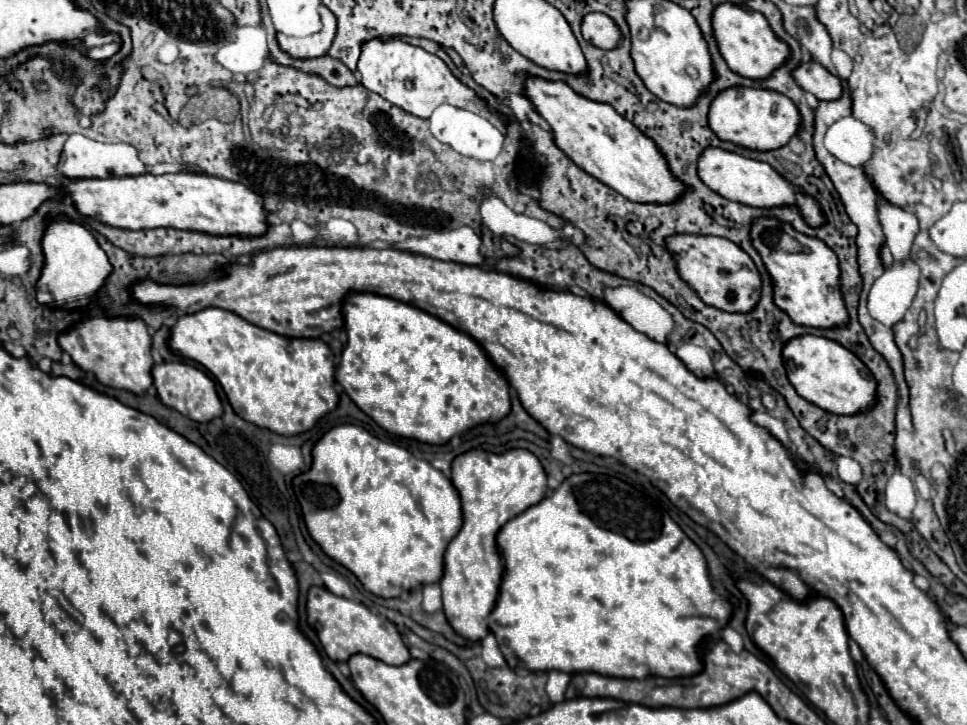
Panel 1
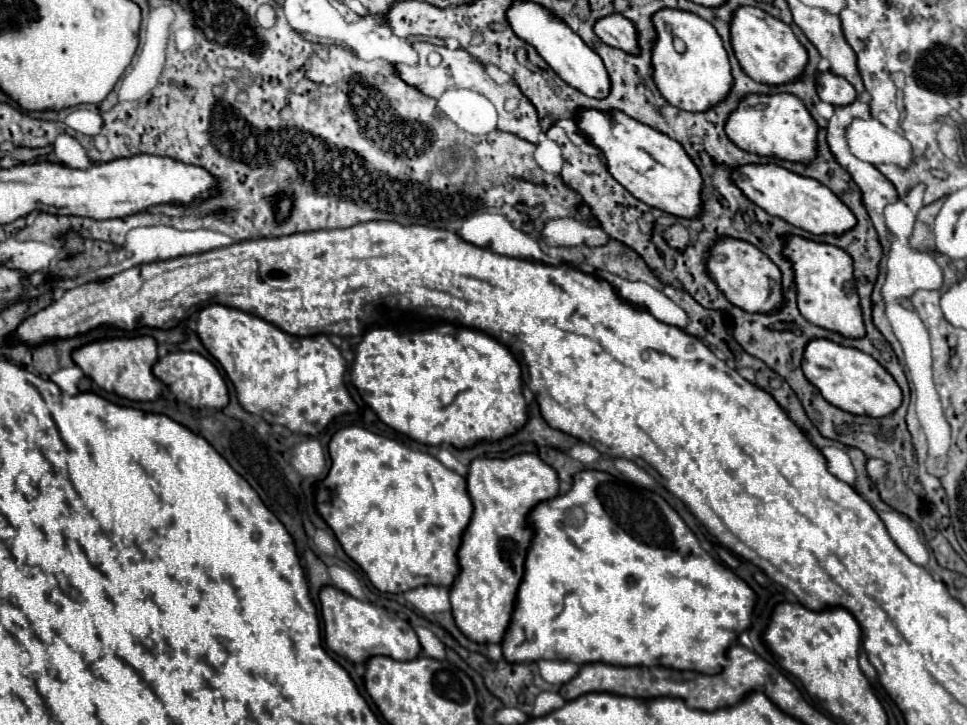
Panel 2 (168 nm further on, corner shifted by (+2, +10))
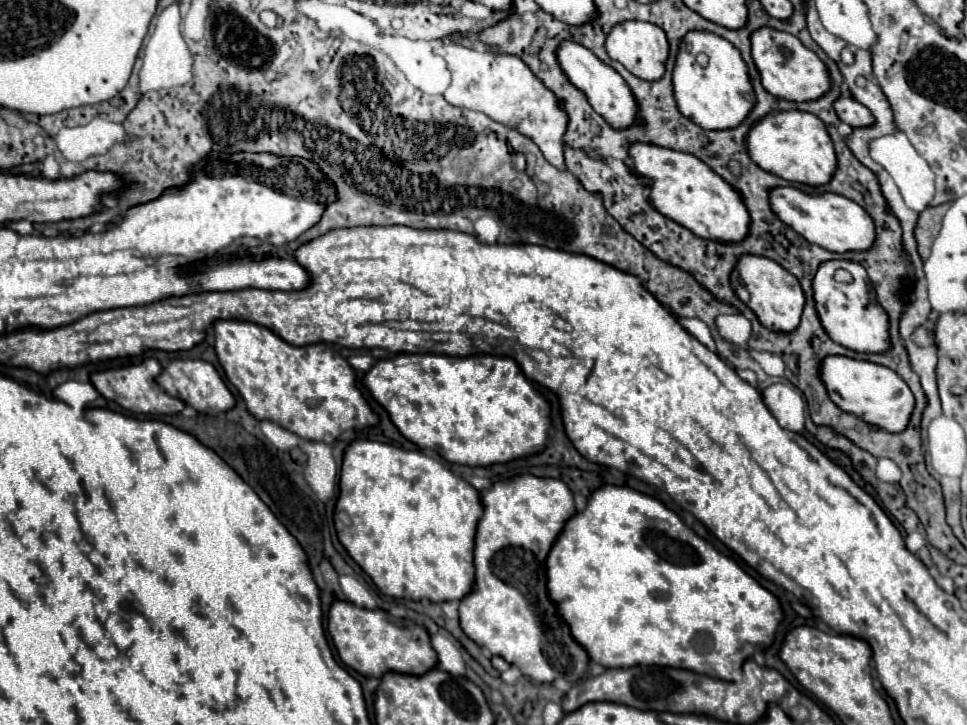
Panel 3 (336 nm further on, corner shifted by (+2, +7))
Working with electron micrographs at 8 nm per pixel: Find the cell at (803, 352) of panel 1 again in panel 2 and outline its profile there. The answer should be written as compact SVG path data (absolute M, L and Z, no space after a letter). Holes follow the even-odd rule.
M814 339L810 345L806 345L802 369L808 381L820 389L826 401L852 415L886 417L902 403L902 389L894 377L872 355L866 355L858 349L842 347L826 339Z

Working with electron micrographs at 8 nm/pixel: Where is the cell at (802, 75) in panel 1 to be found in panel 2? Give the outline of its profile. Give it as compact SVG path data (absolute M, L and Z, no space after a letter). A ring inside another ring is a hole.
M832 71L818 75L818 95L824 103L830 103L834 107L850 105L856 99L854 87L844 77L834 75Z

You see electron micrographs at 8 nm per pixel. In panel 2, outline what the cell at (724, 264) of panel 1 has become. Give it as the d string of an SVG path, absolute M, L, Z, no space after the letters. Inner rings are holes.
M720 239L710 253L708 273L722 289L726 299L748 313L774 313L782 307L782 273L776 263L760 249L738 239Z

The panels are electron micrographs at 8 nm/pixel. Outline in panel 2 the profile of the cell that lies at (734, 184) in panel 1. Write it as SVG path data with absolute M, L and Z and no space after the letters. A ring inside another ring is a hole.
M744 165L732 173L736 185L746 193L750 201L762 207L768 215L780 217L794 227L800 227L812 235L840 237L856 227L854 213L822 183L816 179L800 177L778 165Z

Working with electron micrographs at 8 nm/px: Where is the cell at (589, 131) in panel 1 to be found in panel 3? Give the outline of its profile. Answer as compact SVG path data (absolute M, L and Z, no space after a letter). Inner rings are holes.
M630 144L632 172L650 182L648 202L666 218L692 230L700 238L740 242L748 234L750 216L740 194L692 154L658 148L658 144Z

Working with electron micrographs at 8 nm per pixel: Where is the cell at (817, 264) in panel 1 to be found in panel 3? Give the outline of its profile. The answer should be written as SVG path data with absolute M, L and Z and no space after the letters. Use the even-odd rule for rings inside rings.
M850 260L822 262L818 266L818 272L814 274L812 288L814 288L814 302L816 302L818 318L822 320L826 334L834 342L838 342L854 352L866 352L866 354L888 350L888 346L890 346L890 342L888 342L888 316L880 308L880 304L874 300L872 288L868 286L868 274L860 264L850 262ZM838 268L848 270L852 274L852 280L850 282L834 280L834 272Z

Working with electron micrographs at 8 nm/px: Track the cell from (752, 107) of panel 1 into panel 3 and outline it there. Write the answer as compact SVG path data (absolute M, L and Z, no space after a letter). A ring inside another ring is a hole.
M802 110L770 112L770 116L756 120L746 134L746 150L762 170L790 182L820 186L826 184L836 170L836 154L826 126L814 114Z

